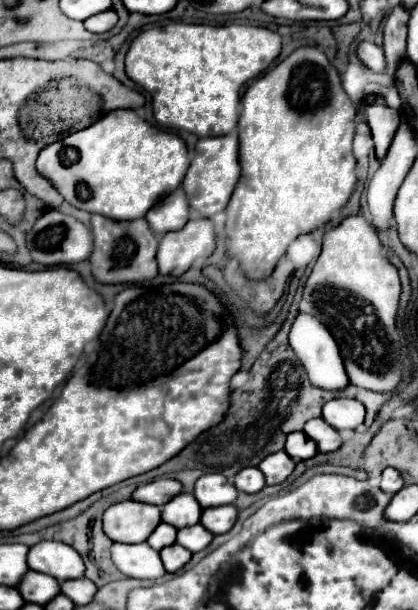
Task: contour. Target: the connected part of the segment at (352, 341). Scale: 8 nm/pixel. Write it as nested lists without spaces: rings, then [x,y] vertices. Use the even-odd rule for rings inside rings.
[[[358,213],[322,237],[322,253],[306,281],[300,311],[318,317],[336,337],[350,383],[372,391],[394,391],[402,377],[396,311],[400,281],[382,251],[378,233]]]

